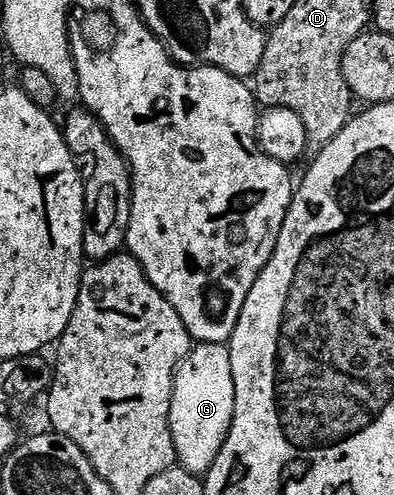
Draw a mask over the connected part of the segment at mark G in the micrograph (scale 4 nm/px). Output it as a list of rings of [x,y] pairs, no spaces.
[[[215,340],[196,345],[175,371],[175,387],[171,393],[169,435],[175,446],[174,457],[178,465],[190,474],[206,475],[208,468],[217,460],[227,439],[231,422],[237,416],[235,401],[235,376],[232,351]]]

